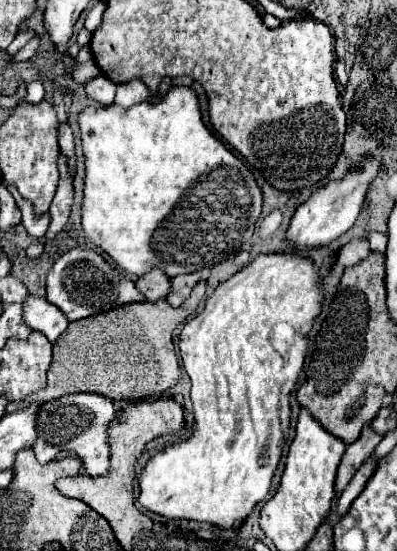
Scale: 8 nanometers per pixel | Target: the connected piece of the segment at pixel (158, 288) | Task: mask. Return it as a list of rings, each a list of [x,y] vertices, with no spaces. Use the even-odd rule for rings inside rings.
[[[152,269],[136,281],[136,287],[146,295],[146,301],[166,299],[170,293],[170,277],[166,277],[160,269]]]

